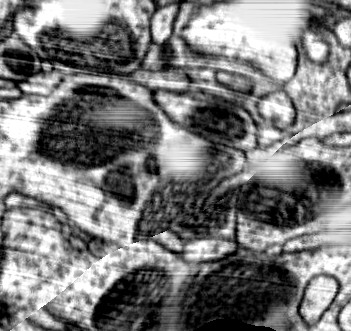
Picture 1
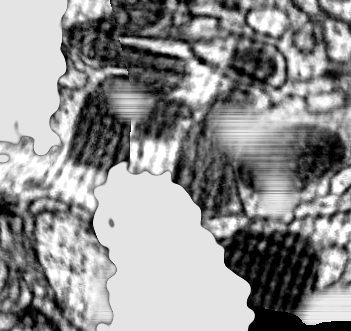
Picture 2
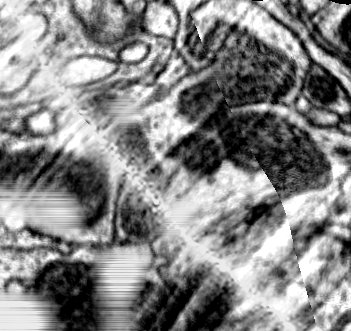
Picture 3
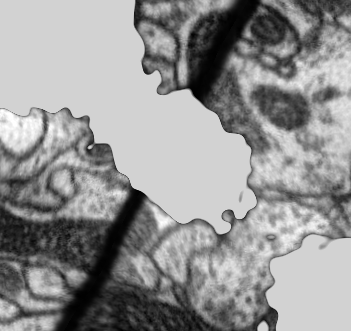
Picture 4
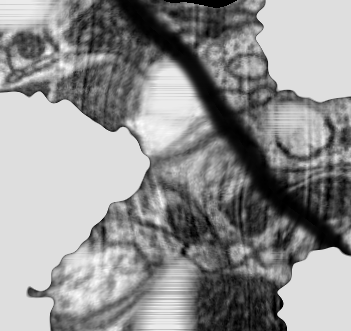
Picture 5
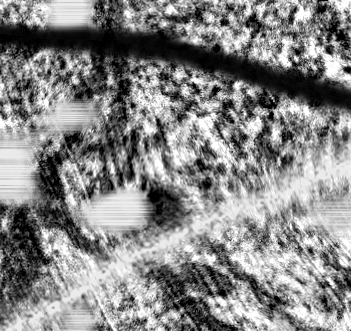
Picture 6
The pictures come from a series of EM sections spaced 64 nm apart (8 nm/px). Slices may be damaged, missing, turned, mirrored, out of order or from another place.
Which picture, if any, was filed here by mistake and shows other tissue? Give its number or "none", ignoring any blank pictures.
6

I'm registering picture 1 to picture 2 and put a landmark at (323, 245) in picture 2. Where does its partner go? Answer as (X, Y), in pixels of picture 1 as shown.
(315, 275)

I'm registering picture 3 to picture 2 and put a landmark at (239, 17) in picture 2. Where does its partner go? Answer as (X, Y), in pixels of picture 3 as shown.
(124, 67)

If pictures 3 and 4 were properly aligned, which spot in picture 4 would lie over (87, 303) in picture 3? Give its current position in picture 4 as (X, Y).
(88, 328)

